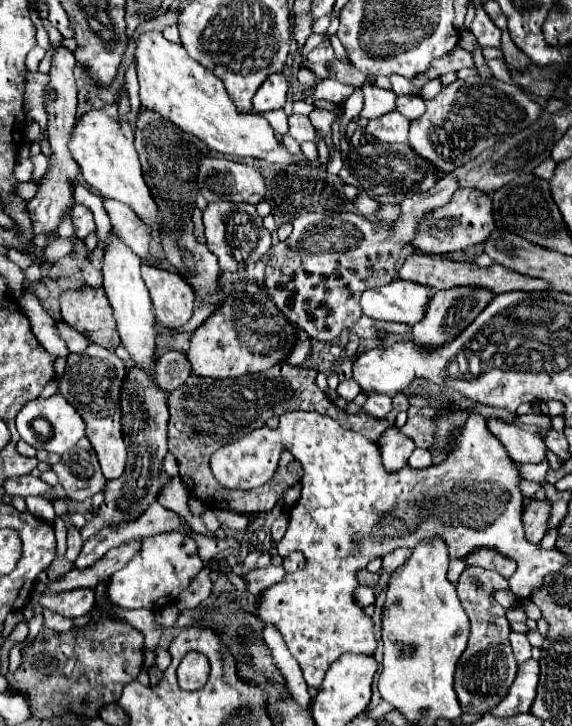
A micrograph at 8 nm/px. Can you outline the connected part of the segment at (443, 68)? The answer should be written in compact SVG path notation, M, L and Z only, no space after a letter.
M455 47L455 49L453 49L453 53L447 53L445 57L441 57L441 59L437 59L437 61L433 61L431 69L429 69L427 73L423 73L423 75L419 75L419 77L415 77L411 83L413 83L413 85L417 85L417 87L423 87L427 81L441 77L443 73L451 73L451 71L453 71L453 73L457 73L459 69L465 69L465 67L473 69L473 57L471 57L471 53L463 51L461 47Z

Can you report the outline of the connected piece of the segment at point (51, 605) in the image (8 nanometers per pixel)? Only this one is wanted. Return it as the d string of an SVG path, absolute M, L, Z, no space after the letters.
M85 587L41 597L43 609L49 609L49 611L59 613L69 619L87 615L93 609L93 605L95 605L95 593L93 593L93 589L85 589Z

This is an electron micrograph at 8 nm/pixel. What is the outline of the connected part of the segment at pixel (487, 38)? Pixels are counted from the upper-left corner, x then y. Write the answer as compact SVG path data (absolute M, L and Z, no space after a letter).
M477 5L477 15L471 23L471 33L477 37L481 47L501 47L501 31L489 19L483 5Z

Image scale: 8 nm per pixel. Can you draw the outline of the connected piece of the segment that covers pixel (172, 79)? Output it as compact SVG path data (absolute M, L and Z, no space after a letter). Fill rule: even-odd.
M149 31L141 35L135 57L139 97L145 107L151 107L153 111L171 119L179 129L183 129L185 133L193 133L195 137L205 141L207 147L223 155L253 157L267 163L293 165L291 153L287 151L283 141L277 139L269 121L255 111L239 113L227 89L223 87L223 81L219 77L213 77L213 73L209 73L203 65L197 65L197 61L193 61L185 53L183 45L167 41L159 31Z

